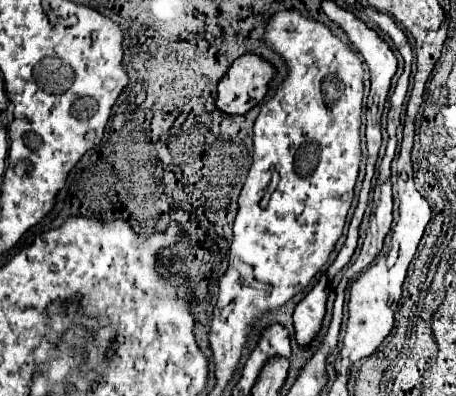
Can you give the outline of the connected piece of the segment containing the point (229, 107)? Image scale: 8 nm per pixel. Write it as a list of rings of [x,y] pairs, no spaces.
[[[260,55],[238,57],[218,83],[218,109],[228,115],[244,115],[268,95],[274,77],[276,67]]]

